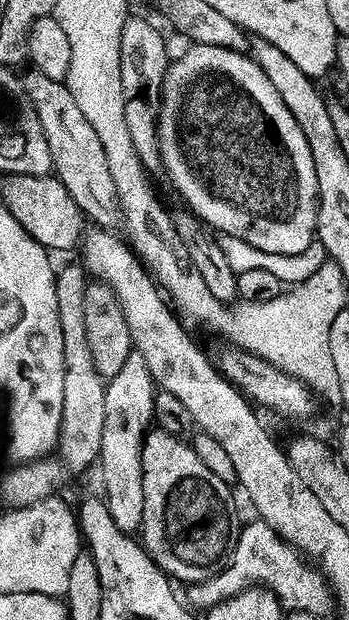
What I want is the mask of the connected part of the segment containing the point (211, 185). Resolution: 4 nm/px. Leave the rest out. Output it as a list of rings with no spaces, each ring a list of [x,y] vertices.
[[[191,43],[180,53],[179,56],[172,58],[167,65],[165,73],[165,81],[163,82],[163,91],[159,94],[159,157],[161,160],[162,170],[167,170],[167,175],[171,178],[173,186],[179,190],[179,195],[185,202],[191,206],[191,211],[199,219],[204,219],[213,230],[219,231],[220,236],[228,235],[229,237],[237,237],[241,241],[245,241],[249,245],[253,245],[257,249],[261,249],[265,253],[273,253],[274,255],[296,255],[301,253],[301,249],[305,249],[315,239],[315,209],[319,198],[319,190],[317,189],[317,173],[313,169],[313,153],[309,153],[309,141],[305,141],[305,133],[301,133],[301,125],[297,125],[297,121],[293,121],[293,113],[289,113],[289,109],[285,109],[285,101],[281,101],[277,88],[269,81],[269,77],[265,77],[265,69],[261,69],[261,65],[257,65],[250,54],[234,51],[233,49],[221,49],[221,45],[201,45],[200,43]]]

